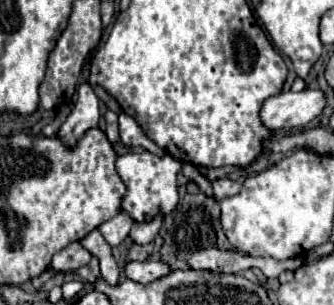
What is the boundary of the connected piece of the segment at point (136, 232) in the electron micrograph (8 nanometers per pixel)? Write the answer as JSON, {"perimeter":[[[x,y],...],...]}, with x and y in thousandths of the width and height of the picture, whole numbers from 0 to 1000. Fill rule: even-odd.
{"perimeter":[[[470,698],[464,711],[452,711],[440,731],[404,731],[392,744],[392,784],[416,803],[440,803],[464,784],[476,744],[488,731],[488,698]]]}

